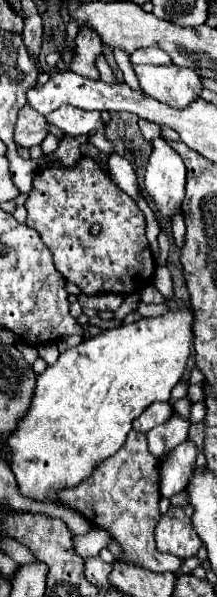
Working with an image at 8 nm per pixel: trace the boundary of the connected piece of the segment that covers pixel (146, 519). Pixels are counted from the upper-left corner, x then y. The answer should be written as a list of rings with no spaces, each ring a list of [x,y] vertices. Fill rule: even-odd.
[[[132,430],[124,446],[110,458],[102,460],[94,468],[94,474],[90,478],[86,478],[78,486],[58,490],[56,504],[78,510],[94,526],[108,530],[112,538],[122,546],[124,562],[144,566],[158,574],[178,572],[182,560],[174,558],[172,554],[160,554],[154,542],[154,528],[160,518],[158,482],[160,482],[160,462],[148,452],[146,434]]]

